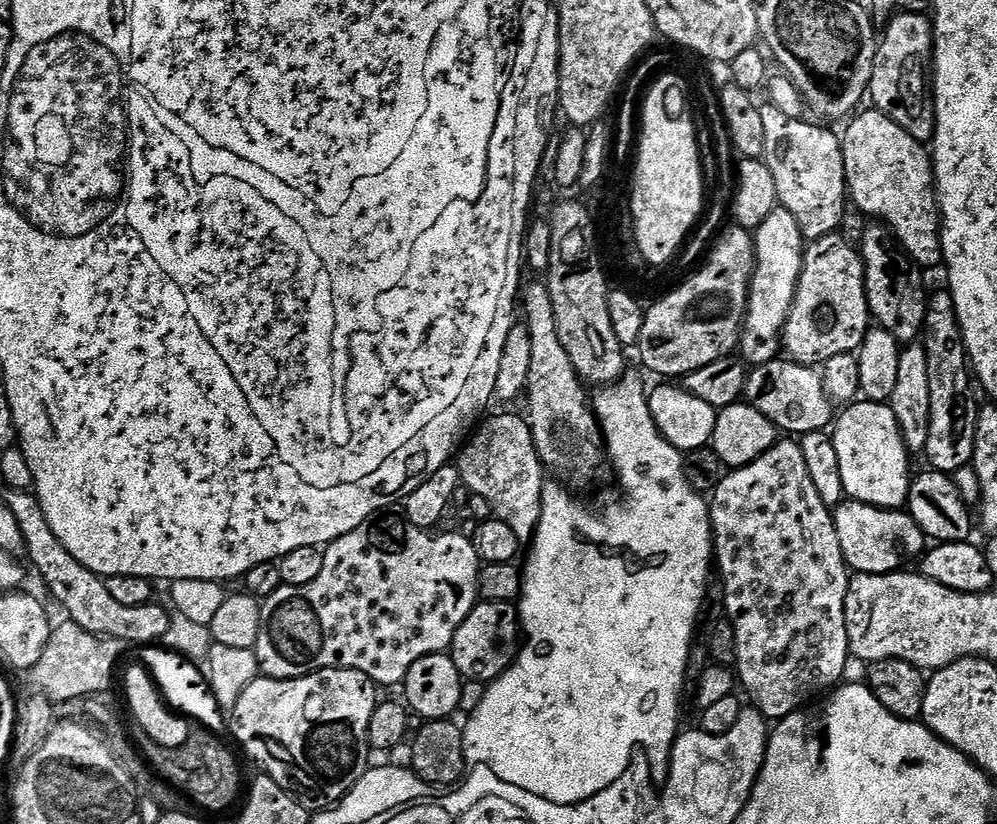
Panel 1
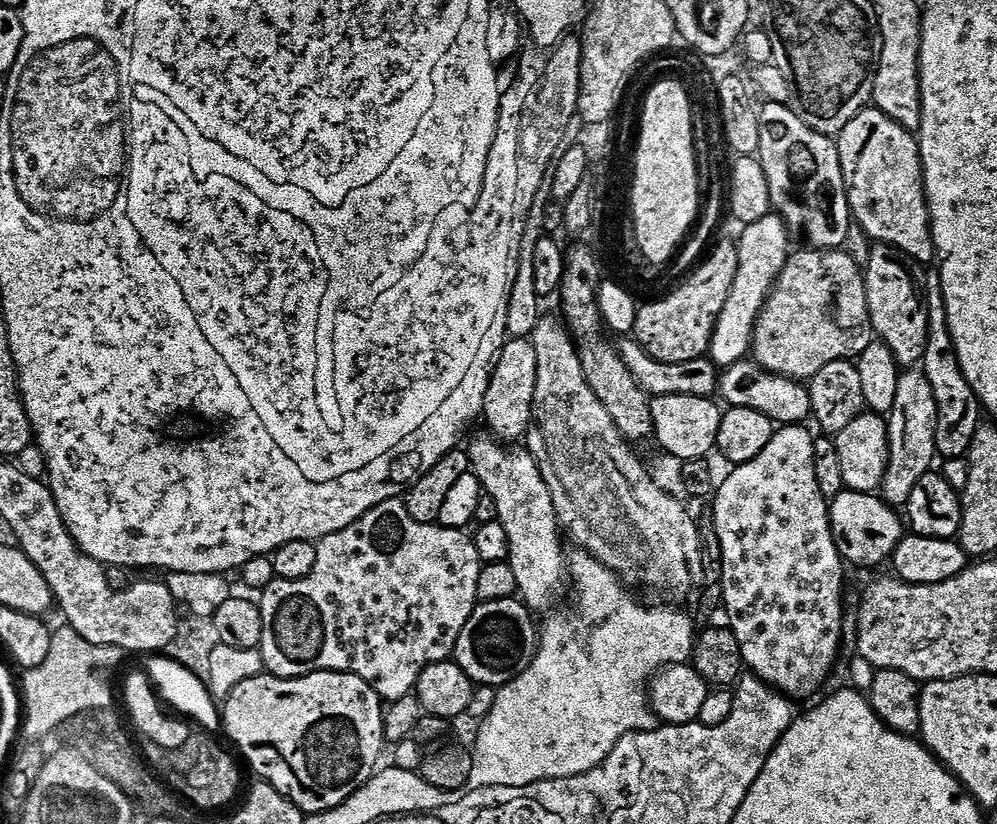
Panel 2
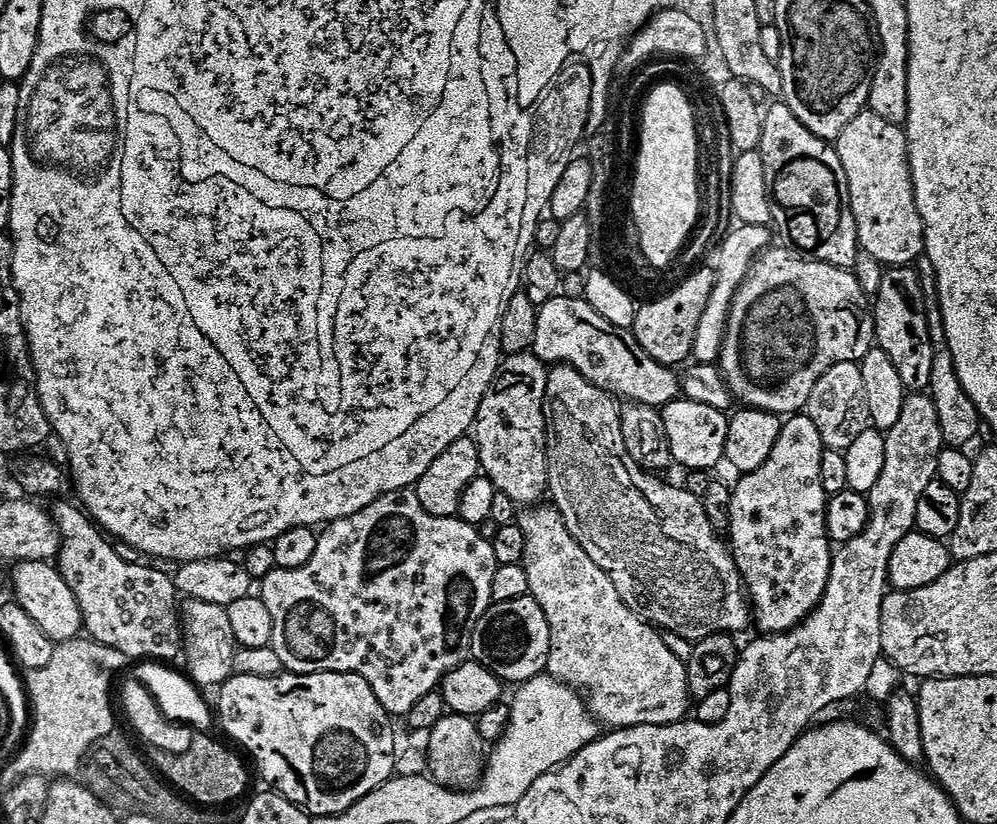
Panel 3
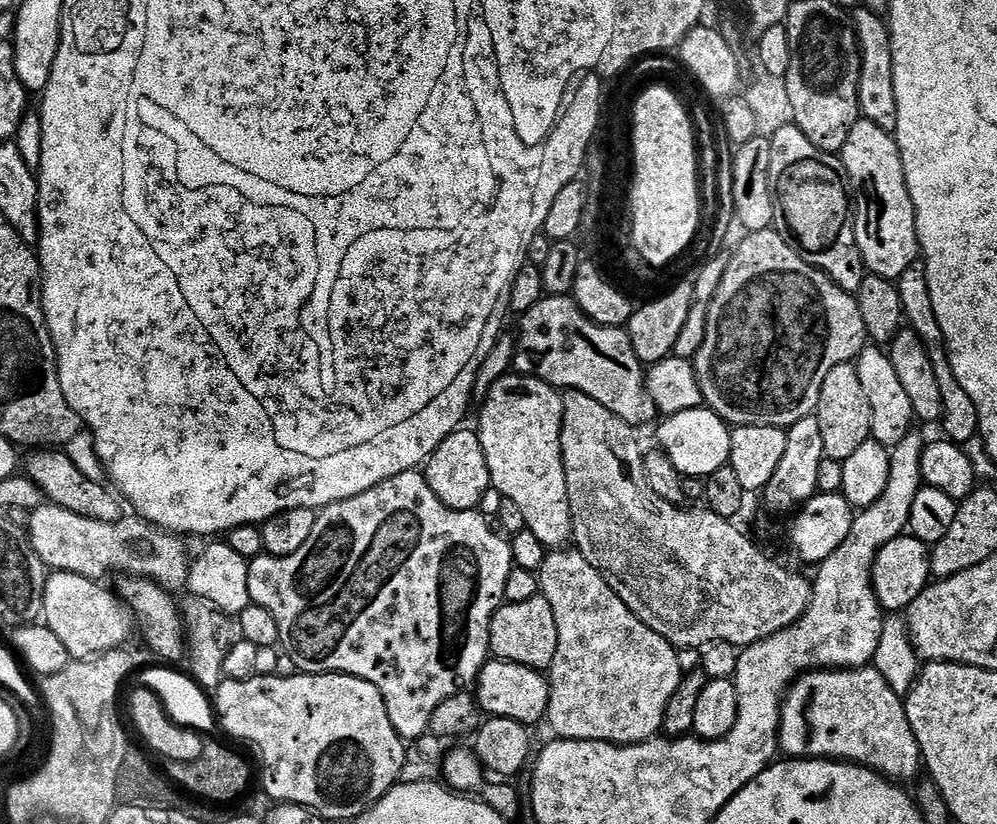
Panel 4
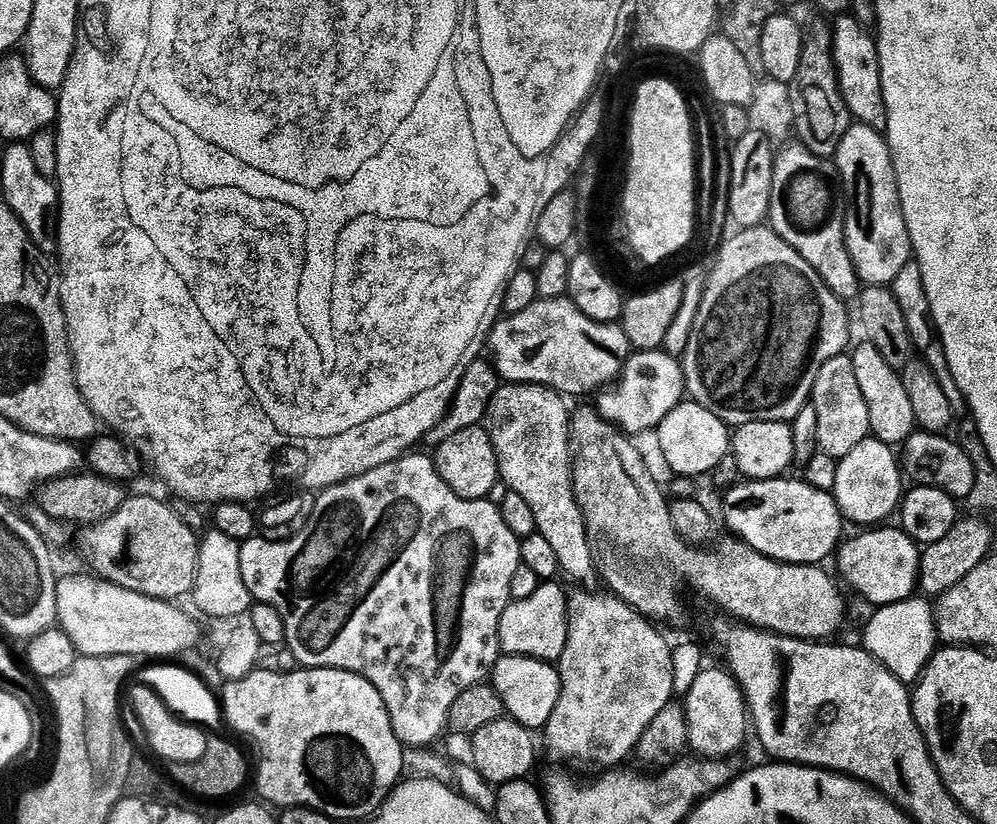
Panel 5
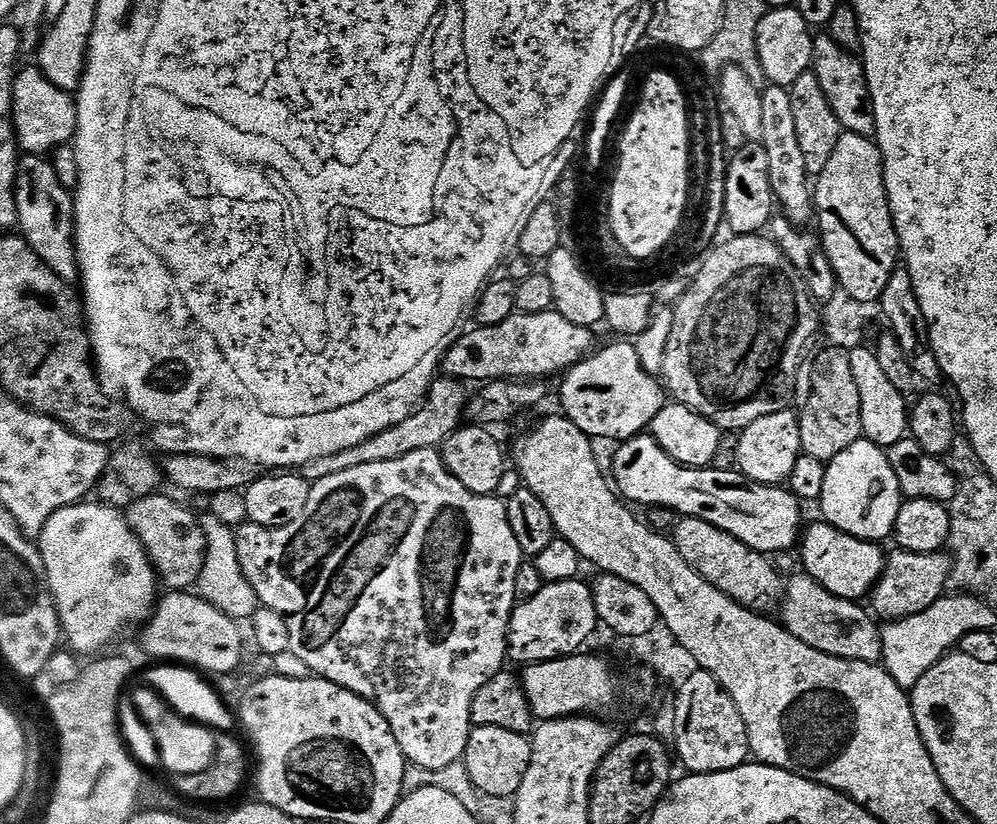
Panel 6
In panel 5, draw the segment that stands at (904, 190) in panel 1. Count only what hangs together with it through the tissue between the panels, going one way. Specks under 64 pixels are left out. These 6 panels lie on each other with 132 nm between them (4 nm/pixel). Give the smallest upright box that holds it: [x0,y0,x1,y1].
[834,122,913,286]

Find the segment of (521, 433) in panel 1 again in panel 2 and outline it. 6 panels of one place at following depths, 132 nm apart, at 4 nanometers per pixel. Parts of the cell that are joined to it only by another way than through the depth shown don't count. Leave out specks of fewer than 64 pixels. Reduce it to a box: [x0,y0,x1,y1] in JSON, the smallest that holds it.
[466,434,566,613]

